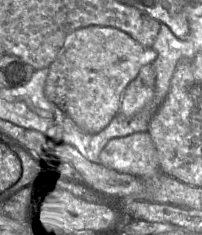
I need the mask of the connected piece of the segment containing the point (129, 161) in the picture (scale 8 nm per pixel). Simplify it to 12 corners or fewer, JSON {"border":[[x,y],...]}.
{"border":[[148,132],[110,140],[99,164],[139,178],[161,172]]}

